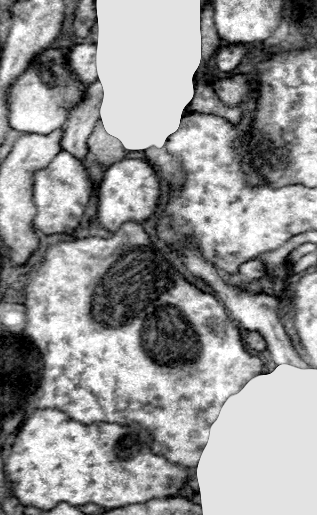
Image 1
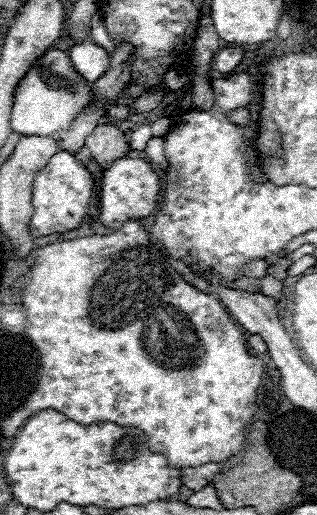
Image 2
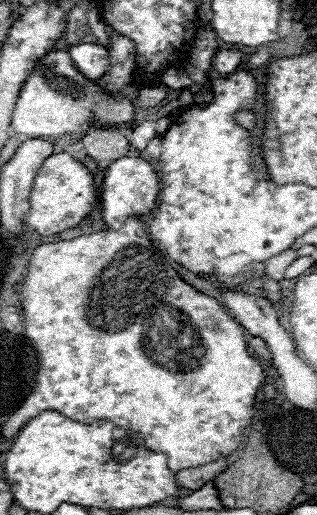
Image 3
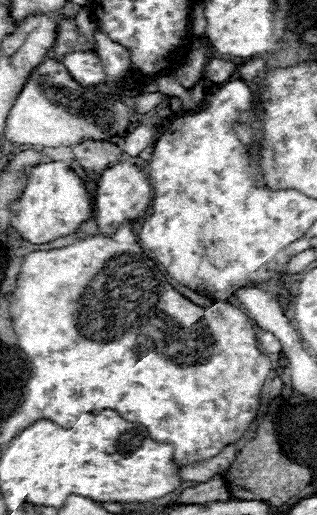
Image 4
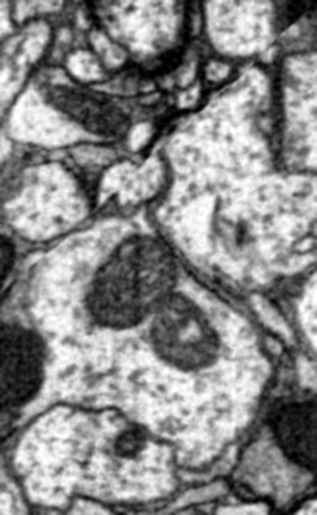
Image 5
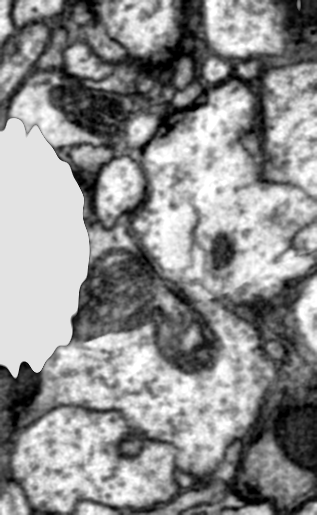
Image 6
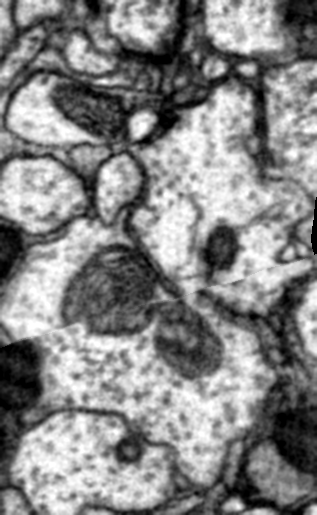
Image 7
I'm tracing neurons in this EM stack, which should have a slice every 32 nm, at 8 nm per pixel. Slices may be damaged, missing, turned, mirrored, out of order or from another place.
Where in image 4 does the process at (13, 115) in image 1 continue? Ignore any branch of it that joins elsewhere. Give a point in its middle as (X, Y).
(53, 111)

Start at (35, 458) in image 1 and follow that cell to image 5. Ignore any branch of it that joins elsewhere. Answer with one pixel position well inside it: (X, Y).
(67, 452)

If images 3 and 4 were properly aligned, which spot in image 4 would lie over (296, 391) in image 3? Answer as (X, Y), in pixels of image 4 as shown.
(303, 383)

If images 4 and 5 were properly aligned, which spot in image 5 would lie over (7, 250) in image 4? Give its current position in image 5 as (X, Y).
(5, 250)

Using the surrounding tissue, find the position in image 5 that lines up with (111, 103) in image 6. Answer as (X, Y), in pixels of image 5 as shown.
(113, 105)

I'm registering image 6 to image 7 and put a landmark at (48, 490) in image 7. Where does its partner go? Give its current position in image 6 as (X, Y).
(47, 487)

